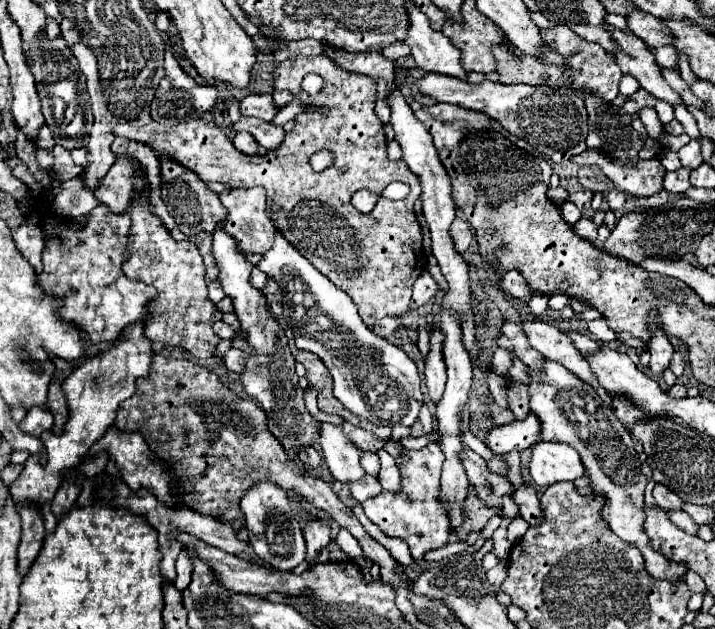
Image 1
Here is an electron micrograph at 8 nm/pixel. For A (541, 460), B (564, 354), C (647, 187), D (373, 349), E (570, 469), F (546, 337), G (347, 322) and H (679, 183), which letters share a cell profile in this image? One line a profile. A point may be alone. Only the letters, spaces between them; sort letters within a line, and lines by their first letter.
A E
B F
C
D G
H

